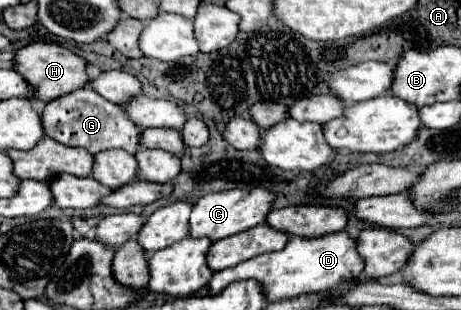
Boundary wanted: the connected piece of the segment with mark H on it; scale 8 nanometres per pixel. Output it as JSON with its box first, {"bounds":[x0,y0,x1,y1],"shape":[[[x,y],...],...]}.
{"bounds":[16,42,90,102],"shape":[[[32,42],[24,46],[22,50],[18,50],[16,52],[16,72],[20,72],[36,88],[34,98],[40,98],[44,102],[50,102],[58,96],[84,88],[90,82],[90,76],[86,74],[86,60],[50,42]]]}

